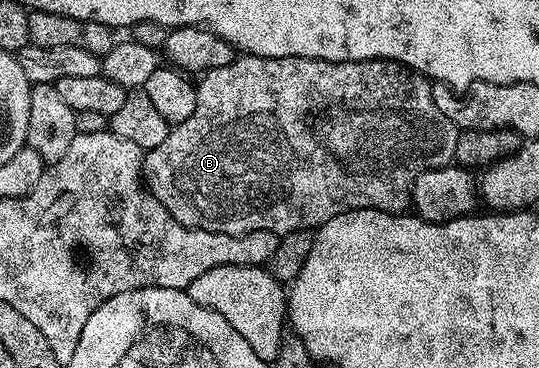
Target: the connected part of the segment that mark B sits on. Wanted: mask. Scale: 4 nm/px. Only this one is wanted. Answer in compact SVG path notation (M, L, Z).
M248 55L238 56L227 67L215 67L210 73L204 74L196 82L197 102L195 111L188 119L183 119L183 123L172 126L163 143L159 147L148 150L143 157L143 180L155 199L163 203L163 207L169 214L176 219L179 224L188 229L202 229L203 231L215 231L216 233L226 233L227 235L239 235L240 233L250 233L251 231L271 231L278 235L295 232L297 230L316 230L318 227L325 225L327 219L331 219L340 213L350 213L352 209L382 209L385 213L404 214L411 205L411 194L413 192L413 180L419 174L428 169L441 169L444 165L454 164L457 156L457 135L458 127L435 107L433 98L433 85L430 78L424 73L418 73L416 69L409 68L408 65L398 65L396 61L316 61L310 57L250 57Z

